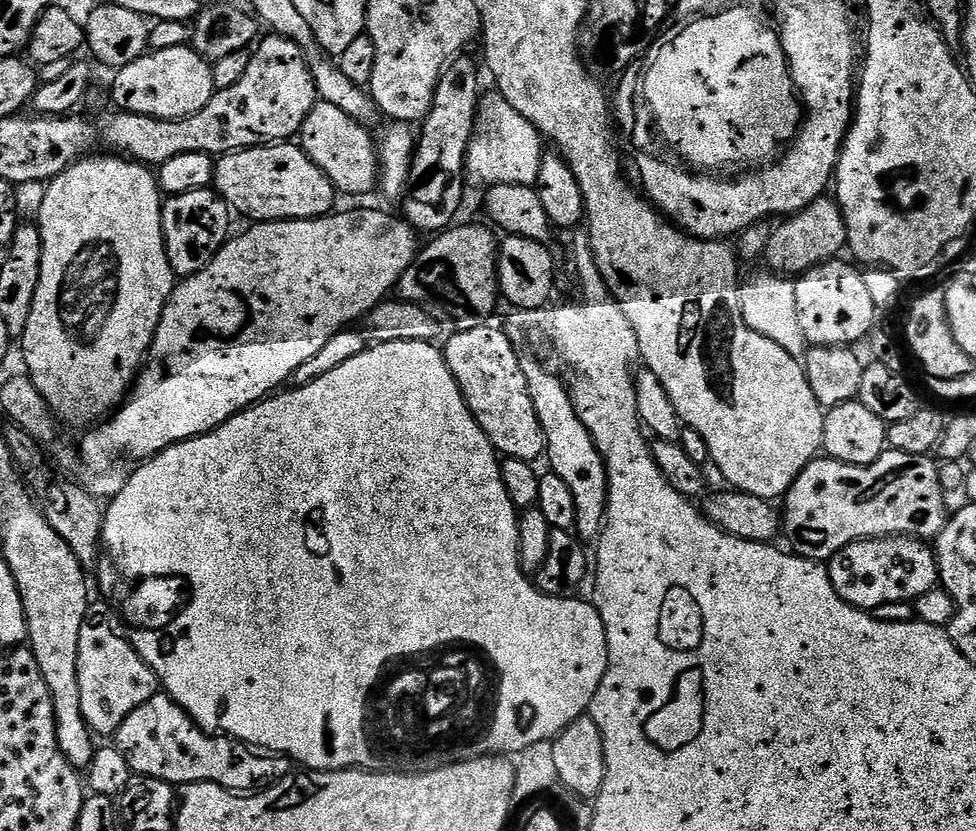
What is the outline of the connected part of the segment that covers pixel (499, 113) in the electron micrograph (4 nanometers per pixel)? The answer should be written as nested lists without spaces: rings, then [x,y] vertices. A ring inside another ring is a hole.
[[[496,94],[493,100],[486,104],[482,116],[482,127],[468,148],[466,172],[483,186],[493,184],[530,184],[535,185],[540,167],[546,155],[545,141],[529,120],[522,118],[510,102]]]

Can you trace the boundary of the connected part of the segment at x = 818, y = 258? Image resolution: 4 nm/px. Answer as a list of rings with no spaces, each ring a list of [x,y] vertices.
[[[832,198],[816,200],[806,210],[787,217],[767,237],[763,259],[773,273],[783,274],[788,278],[799,278],[811,268],[825,264],[828,260],[837,259],[845,251],[848,242],[846,222],[839,204]]]

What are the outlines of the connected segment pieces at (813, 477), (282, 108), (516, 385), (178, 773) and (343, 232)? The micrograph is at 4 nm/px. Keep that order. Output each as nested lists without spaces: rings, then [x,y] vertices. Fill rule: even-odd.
[[[885,450],[872,464],[847,464],[841,460],[833,460],[831,458],[811,460],[802,470],[802,474],[798,474],[798,478],[782,498],[783,539],[786,538],[793,544],[791,547],[794,549],[795,555],[805,556],[807,560],[818,560],[821,562],[831,560],[832,555],[838,550],[845,548],[847,544],[852,544],[856,540],[872,540],[875,536],[915,536],[917,540],[931,541],[943,530],[950,515],[950,507],[948,508],[947,502],[944,501],[944,484],[940,481],[940,472],[936,469],[936,464],[932,459],[931,455],[915,456],[914,454],[902,454],[901,452]]]
[[[275,34],[265,37],[252,52],[252,61],[246,74],[242,74],[242,82],[234,82],[234,86],[226,86],[213,92],[210,102],[194,114],[177,120],[163,120],[146,114],[116,110],[113,111],[113,116],[102,117],[100,132],[104,135],[105,146],[108,147],[105,149],[111,150],[115,155],[135,160],[137,164],[159,166],[170,162],[170,158],[178,158],[178,154],[204,152],[207,156],[219,158],[229,152],[240,152],[243,148],[258,148],[291,141],[306,122],[312,107],[318,103],[316,83],[308,59],[298,45]]]
[[[483,324],[474,330],[453,331],[452,337],[442,344],[444,361],[450,366],[450,374],[454,374],[478,426],[482,426],[497,453],[504,458],[536,462],[546,452],[542,422],[538,422],[517,349],[503,327],[492,327]]]
[[[158,694],[150,698],[150,702],[142,702],[138,710],[134,710],[122,722],[122,726],[114,737],[114,747],[126,758],[126,762],[137,776],[153,776],[165,780],[173,786],[185,784],[221,784],[229,792],[252,794],[257,790],[271,788],[290,772],[290,761],[287,755],[277,754],[266,748],[257,748],[254,744],[245,744],[243,740],[234,740],[226,736],[217,736],[203,732],[193,720],[175,704],[166,694]]]
[[[356,208],[353,212],[336,210],[326,216],[315,216],[312,220],[256,222],[251,225],[252,229],[249,232],[229,238],[220,247],[216,257],[202,271],[193,276],[183,277],[177,283],[166,302],[166,310],[162,310],[162,318],[158,322],[152,349],[148,352],[140,375],[136,377],[136,383],[132,385],[124,403],[103,423],[93,427],[87,433],[89,436],[85,438],[84,448],[82,447],[84,460],[89,465],[107,466],[125,452],[126,455],[133,456],[136,462],[147,461],[169,448],[171,444],[180,444],[183,440],[195,440],[197,436],[205,436],[207,432],[212,432],[218,426],[222,426],[231,416],[245,412],[253,404],[258,404],[277,390],[283,389],[291,381],[294,370],[298,370],[302,362],[314,358],[314,354],[318,354],[318,350],[322,350],[322,346],[326,346],[326,342],[330,342],[334,334],[355,325],[352,324],[355,320],[356,323],[363,321],[368,312],[374,310],[374,306],[378,306],[380,301],[391,293],[388,291],[391,288],[393,291],[399,285],[402,273],[415,262],[418,251],[418,243],[416,244],[418,233],[407,220],[399,215],[396,216],[391,216],[388,212],[379,212],[376,208]]]

